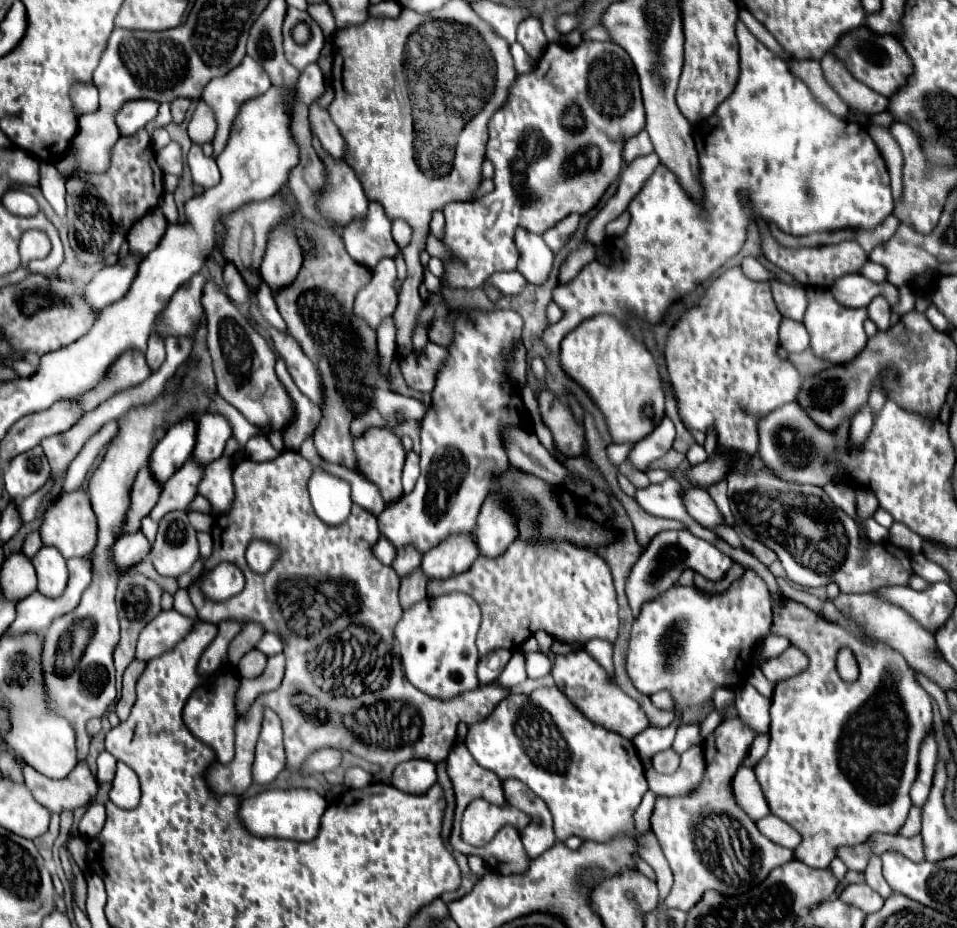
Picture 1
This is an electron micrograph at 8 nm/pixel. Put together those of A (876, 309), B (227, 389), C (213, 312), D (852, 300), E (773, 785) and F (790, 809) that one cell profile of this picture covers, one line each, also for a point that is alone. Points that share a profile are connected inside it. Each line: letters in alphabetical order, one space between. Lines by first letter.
A
B C
D
E F

